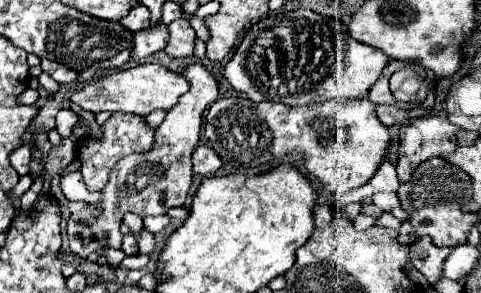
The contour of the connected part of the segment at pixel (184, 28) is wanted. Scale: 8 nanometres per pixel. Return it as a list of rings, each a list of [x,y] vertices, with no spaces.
[[[185,17],[175,19],[169,25],[169,43],[163,49],[169,57],[189,57],[193,53],[193,41],[195,41],[195,29]]]

